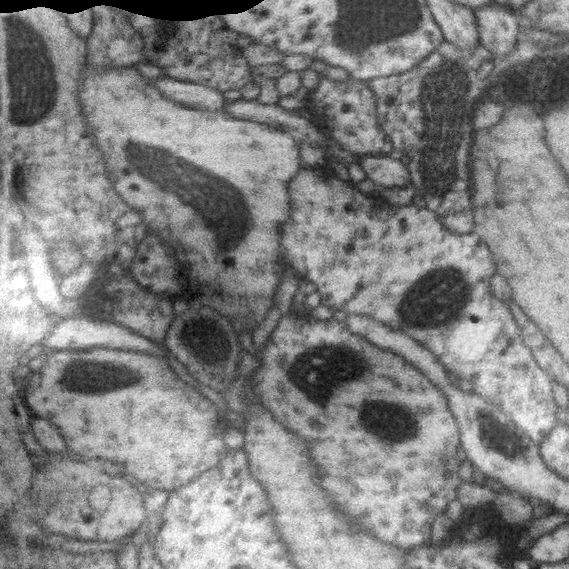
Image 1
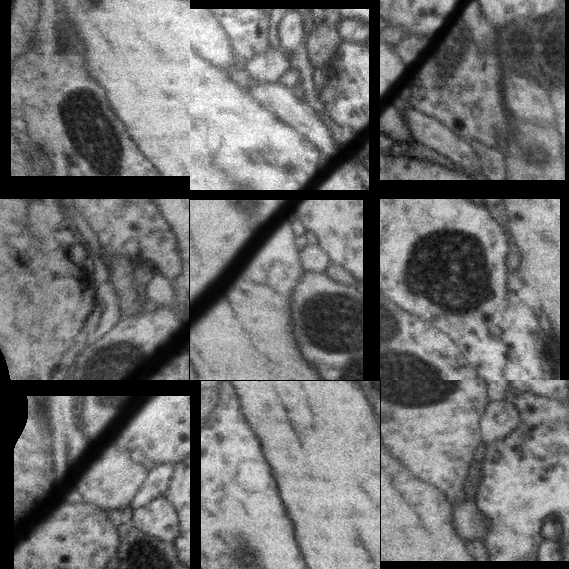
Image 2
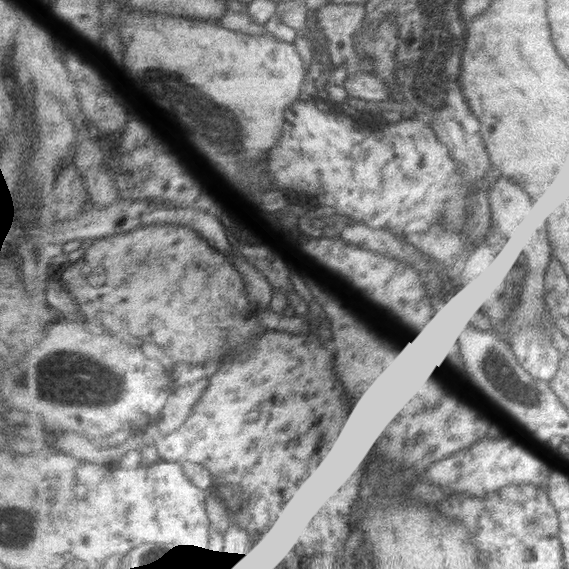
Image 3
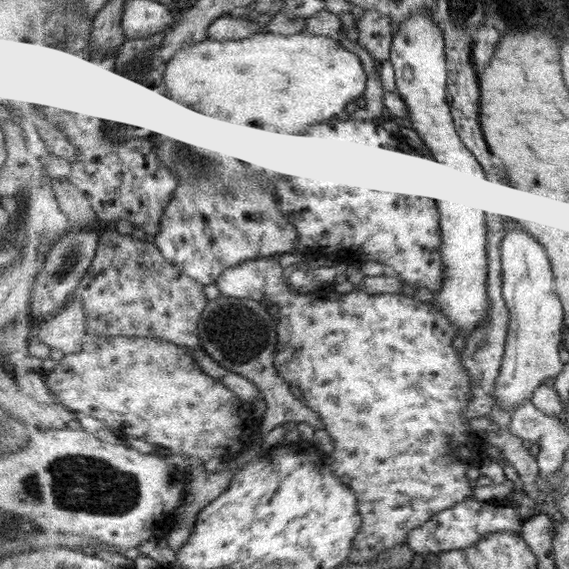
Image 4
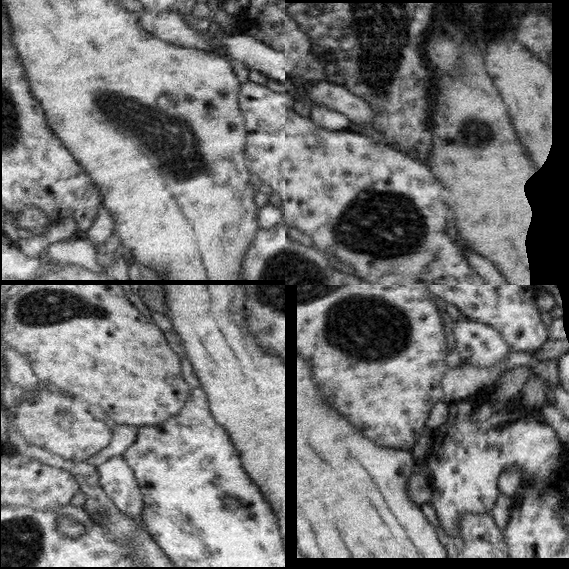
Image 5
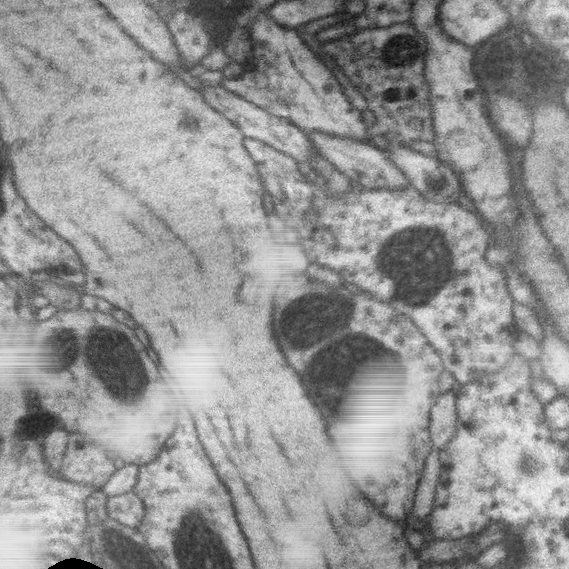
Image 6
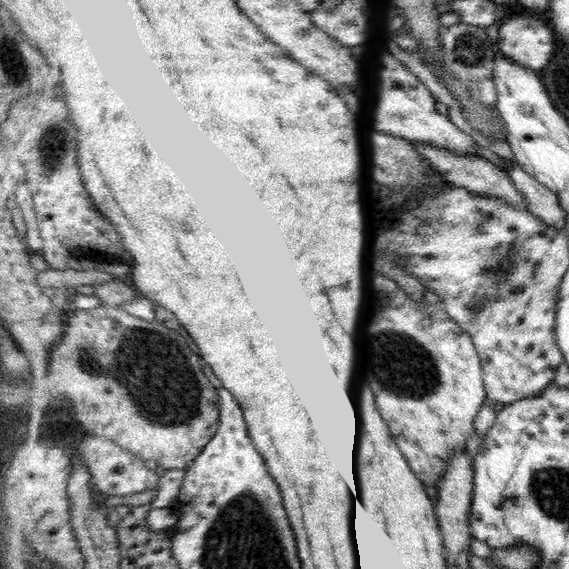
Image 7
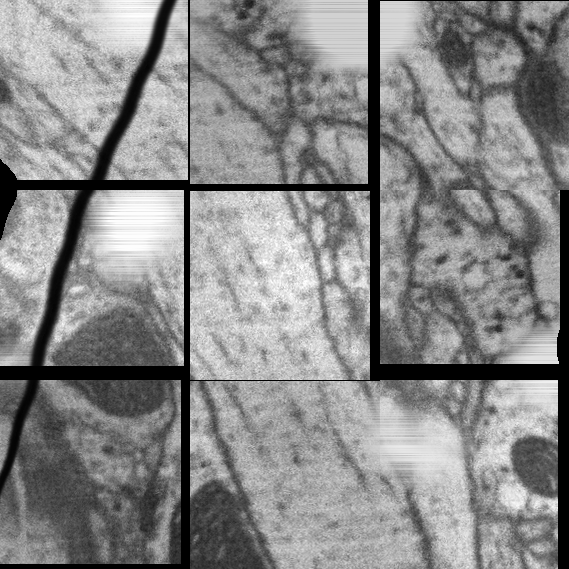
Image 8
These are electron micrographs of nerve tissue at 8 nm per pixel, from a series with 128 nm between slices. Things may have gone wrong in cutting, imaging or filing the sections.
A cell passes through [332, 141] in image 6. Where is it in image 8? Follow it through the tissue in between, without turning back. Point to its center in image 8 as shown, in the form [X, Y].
[465, 190]

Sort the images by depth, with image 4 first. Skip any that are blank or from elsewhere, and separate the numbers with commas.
4, 3, 1, 5, 2, 6, 7, 8

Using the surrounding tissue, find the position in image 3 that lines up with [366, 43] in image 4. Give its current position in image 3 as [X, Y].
[320, 31]

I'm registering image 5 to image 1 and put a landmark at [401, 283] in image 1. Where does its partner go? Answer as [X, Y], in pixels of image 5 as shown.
[339, 203]

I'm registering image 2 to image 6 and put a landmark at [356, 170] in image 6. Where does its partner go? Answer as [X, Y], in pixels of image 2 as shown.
[394, 141]

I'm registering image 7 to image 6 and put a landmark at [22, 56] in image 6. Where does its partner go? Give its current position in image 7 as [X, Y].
[149, 29]

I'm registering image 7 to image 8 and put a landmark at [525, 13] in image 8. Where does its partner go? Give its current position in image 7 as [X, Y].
[557, 16]

